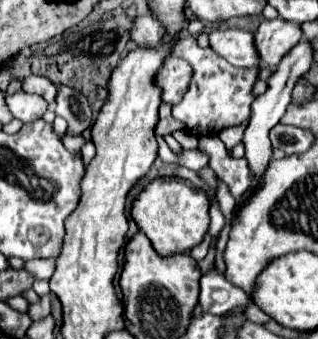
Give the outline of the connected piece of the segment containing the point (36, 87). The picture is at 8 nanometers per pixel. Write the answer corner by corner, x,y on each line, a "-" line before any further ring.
30,75
22,81
22,89
26,93
36,93
36,95
42,95
50,105
54,103
54,95
56,95
56,85
48,79
48,77
42,77
42,75

